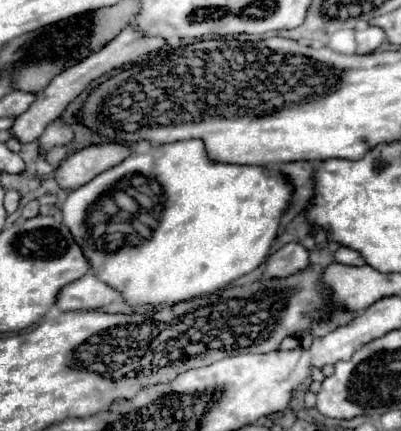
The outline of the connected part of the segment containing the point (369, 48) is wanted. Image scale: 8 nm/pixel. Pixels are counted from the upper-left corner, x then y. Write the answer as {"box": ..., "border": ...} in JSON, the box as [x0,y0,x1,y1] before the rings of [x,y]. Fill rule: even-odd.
{"box":[355,26,385,54],"border":[[[369,26],[363,32],[355,32],[357,54],[371,54],[385,42],[385,32],[377,26]]]}

